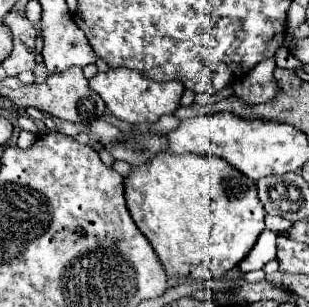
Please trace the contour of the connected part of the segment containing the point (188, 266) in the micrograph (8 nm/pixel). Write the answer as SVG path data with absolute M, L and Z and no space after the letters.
M160 151L144 165L132 167L124 183L124 193L136 227L148 237L168 277L180 275L190 281L220 279L250 253L258 235L264 231L264 209L256 195L256 183L220 157Z

